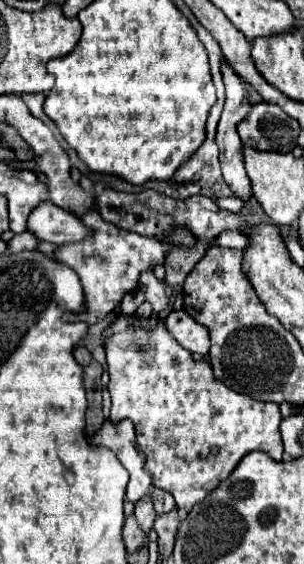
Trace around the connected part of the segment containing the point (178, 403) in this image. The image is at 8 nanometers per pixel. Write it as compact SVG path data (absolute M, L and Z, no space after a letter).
M156 313L148 319L136 315L118 315L102 333L102 345L108 359L112 397L110 419L130 419L136 427L136 443L146 455L146 469L152 473L152 483L158 489L168 491L176 499L178 511L190 511L196 503L206 499L222 479L226 479L238 461L250 451L264 451L272 459L280 461L284 447L280 439L280 411L274 403L262 403L248 395L230 391L212 373L208 361L196 361L190 351L180 347L176 339L166 331L166 321Z

